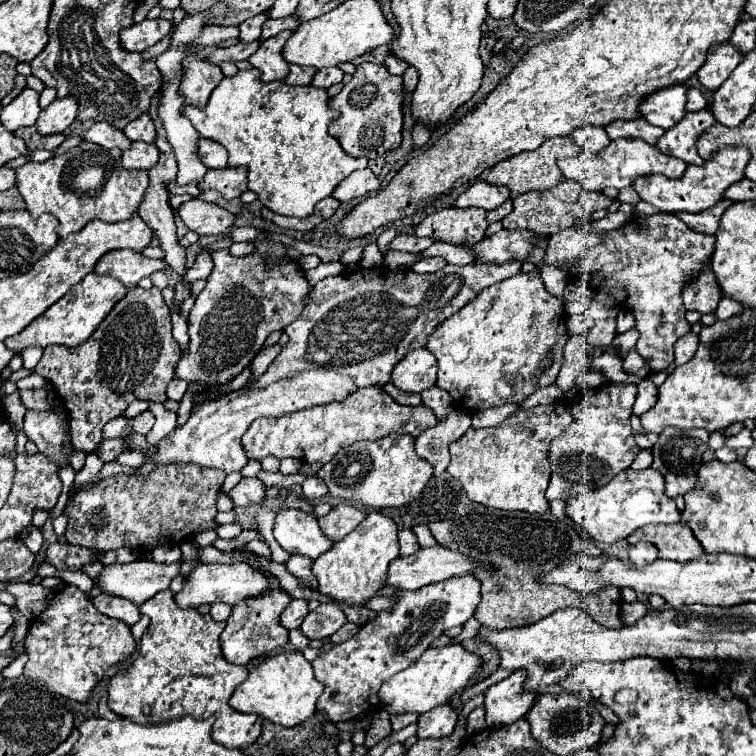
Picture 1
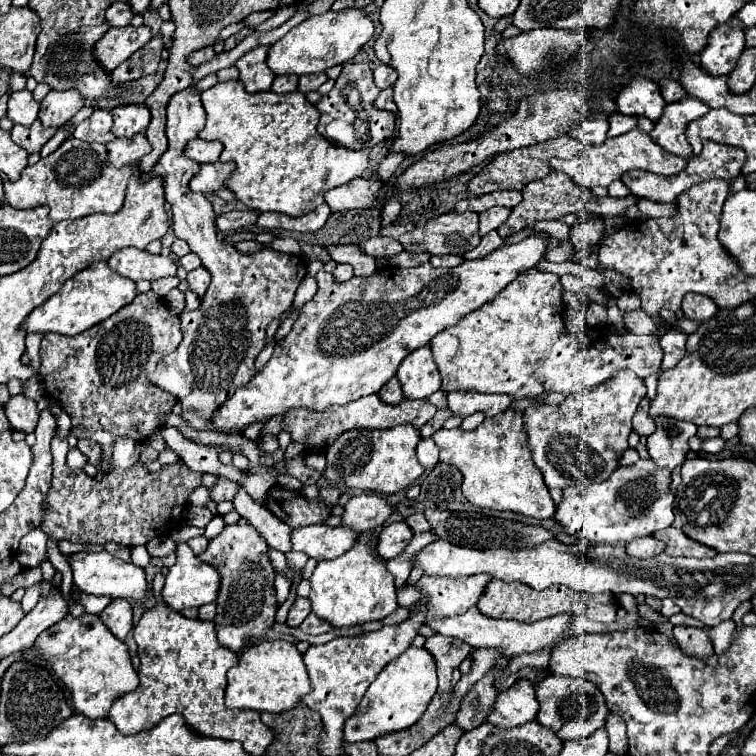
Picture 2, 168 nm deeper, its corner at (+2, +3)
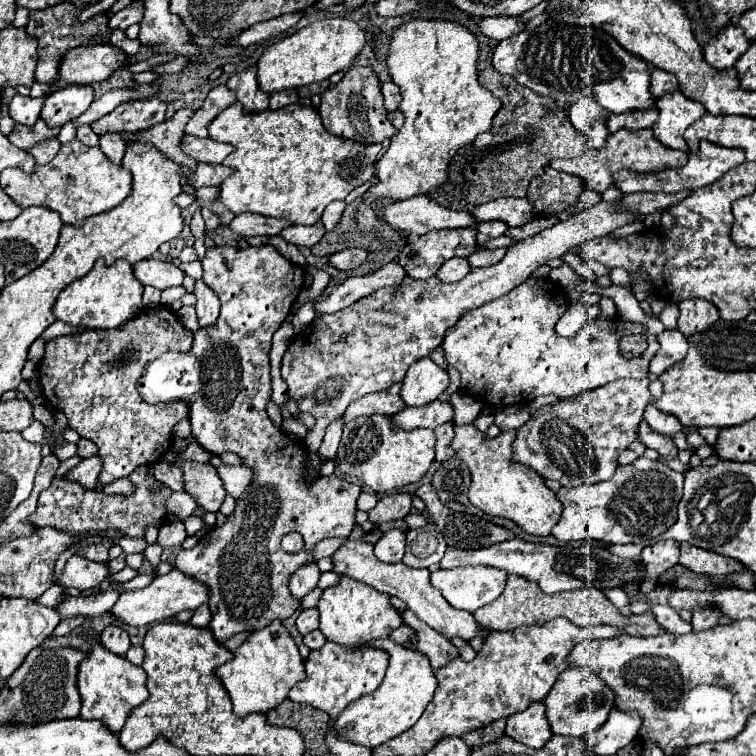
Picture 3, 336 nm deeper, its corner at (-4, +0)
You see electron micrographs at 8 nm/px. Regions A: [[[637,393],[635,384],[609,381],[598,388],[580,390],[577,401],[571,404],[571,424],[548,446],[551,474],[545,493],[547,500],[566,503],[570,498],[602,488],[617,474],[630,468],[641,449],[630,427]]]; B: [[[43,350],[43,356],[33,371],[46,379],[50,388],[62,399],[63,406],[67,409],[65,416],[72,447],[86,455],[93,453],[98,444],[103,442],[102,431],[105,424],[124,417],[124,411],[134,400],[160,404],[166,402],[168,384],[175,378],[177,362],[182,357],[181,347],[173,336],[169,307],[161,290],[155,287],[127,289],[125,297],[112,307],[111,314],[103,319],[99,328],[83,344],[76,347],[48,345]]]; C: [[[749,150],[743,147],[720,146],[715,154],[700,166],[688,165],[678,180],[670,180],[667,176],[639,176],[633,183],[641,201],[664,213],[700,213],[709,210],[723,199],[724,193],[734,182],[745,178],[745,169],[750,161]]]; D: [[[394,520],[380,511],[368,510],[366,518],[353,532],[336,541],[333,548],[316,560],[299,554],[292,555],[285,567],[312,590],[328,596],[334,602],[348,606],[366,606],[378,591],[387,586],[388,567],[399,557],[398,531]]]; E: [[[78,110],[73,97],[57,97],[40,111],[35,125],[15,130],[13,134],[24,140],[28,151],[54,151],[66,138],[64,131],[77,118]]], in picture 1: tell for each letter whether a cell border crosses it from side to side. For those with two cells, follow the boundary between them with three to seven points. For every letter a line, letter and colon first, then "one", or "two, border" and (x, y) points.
A: one
B: one
C: one
D: two, border (313, 560), (311, 571), (316, 578), (317, 589)
E: two, border (35, 125), (42, 134), (63, 133)

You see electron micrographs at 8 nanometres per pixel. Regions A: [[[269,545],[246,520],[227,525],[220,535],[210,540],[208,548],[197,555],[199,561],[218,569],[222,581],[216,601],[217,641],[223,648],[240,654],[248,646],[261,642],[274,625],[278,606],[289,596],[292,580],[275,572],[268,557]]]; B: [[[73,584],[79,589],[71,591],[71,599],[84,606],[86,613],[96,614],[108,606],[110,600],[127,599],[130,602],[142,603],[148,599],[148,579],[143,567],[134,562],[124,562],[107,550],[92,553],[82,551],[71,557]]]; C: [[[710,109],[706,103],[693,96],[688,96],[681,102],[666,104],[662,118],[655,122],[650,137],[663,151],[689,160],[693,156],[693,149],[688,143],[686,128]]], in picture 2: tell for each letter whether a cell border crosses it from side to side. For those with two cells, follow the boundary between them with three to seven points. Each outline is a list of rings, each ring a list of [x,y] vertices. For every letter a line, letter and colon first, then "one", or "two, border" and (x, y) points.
A: two, border (275, 572), (273, 576), (273, 589), (278, 605)
B: two, border (79, 589), (89, 594), (104, 595), (111, 599)
C: one

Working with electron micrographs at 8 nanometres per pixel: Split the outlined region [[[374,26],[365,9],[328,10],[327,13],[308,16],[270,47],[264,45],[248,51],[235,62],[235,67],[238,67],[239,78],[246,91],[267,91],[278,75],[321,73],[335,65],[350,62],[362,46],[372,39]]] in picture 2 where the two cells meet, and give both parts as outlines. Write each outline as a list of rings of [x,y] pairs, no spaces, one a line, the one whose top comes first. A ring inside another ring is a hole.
[[[348,8],[328,10],[316,16],[308,16],[292,27],[284,37],[268,48],[268,67],[278,75],[306,75],[321,73],[335,65],[346,64],[353,59],[374,35],[374,23],[365,9]]]
[[[266,45],[255,47],[235,62],[235,67],[239,70],[240,81],[243,81],[249,93],[270,90],[272,82],[277,77],[268,67],[268,48]]]

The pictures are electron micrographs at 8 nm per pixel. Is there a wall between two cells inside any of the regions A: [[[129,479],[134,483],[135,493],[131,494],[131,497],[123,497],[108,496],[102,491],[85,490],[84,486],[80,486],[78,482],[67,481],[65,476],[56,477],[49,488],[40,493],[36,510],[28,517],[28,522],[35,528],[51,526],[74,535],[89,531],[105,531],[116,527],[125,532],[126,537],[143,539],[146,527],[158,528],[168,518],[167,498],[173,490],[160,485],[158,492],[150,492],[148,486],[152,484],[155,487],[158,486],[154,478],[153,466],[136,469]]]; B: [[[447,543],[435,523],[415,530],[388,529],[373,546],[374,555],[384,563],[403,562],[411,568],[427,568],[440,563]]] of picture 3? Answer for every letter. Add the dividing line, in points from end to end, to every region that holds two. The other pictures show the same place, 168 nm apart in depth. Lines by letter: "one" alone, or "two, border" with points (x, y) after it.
A: one
B: two, border (405, 531), (404, 552), (401, 561)

